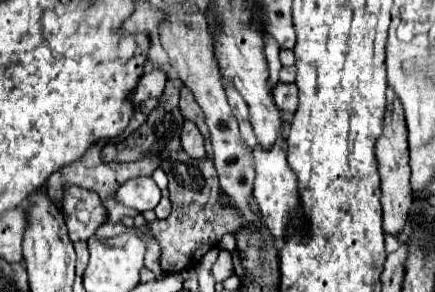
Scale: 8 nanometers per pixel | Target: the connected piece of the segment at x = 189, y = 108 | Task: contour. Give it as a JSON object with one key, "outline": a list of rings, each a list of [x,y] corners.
{"outline":[[[182,85],[182,89],[180,89],[180,111],[182,111],[182,115],[184,115],[186,119],[194,121],[194,123],[198,125],[198,129],[204,133],[204,137],[206,137],[206,155],[210,157],[210,155],[212,155],[210,135],[208,135],[208,127],[206,127],[206,123],[204,123],[202,109],[200,109],[200,107],[198,107],[198,103],[194,101],[192,91],[190,91],[188,87],[184,87],[184,85]]]}

